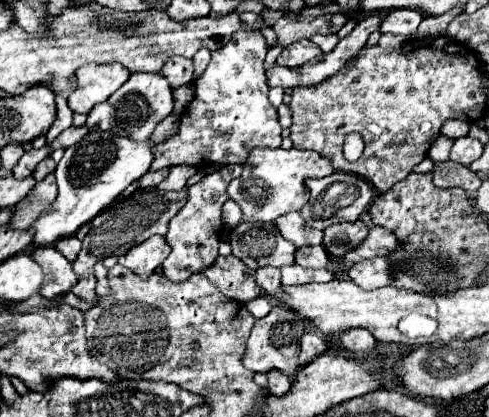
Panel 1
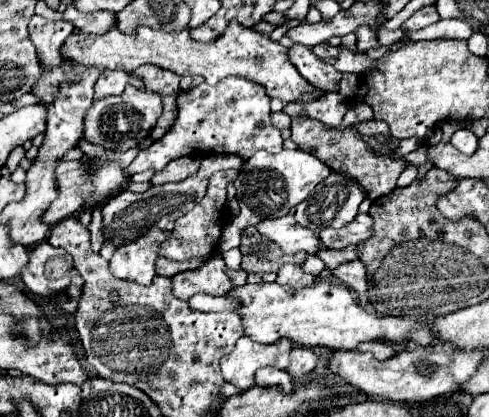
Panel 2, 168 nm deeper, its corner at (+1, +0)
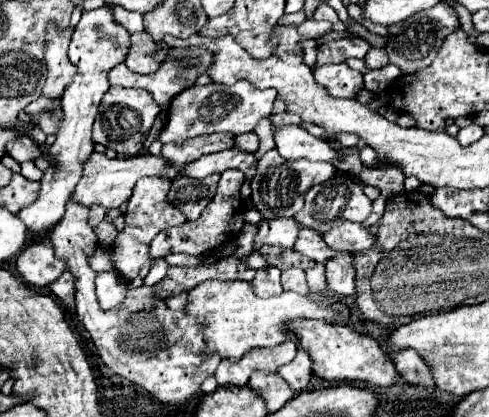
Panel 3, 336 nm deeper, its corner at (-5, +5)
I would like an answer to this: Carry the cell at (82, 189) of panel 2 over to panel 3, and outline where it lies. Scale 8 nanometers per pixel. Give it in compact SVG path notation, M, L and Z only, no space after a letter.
M93 152L91 158L87 158L87 162L83 164L83 178L79 180L73 198L79 200L85 206L101 204L101 206L105 206L109 210L121 208L123 204L129 202L129 198L133 194L133 188L135 188L135 182L139 178L145 178L145 176L153 176L155 178L155 176L159 176L159 178L175 180L175 178L183 176L185 168L187 168L187 164L175 166L169 160L165 160L163 156L153 156L153 154L141 154L141 156L133 156L133 158L123 158L123 160L121 158L111 160L105 154Z

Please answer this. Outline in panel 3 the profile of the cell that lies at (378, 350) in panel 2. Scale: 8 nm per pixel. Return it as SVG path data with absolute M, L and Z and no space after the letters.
M403 350L395 356L395 368L397 374L405 380L405 384L421 386L421 388L435 388L433 376L427 368L427 364L421 360L421 356L415 350Z

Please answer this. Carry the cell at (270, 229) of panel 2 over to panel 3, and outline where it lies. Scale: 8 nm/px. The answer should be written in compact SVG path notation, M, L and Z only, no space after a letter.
M277 218L259 224L259 232L253 242L253 250L261 246L293 246L299 234L299 224L293 218Z

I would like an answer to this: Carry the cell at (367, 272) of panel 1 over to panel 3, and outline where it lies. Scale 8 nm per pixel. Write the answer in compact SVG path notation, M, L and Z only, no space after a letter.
M337 252L325 262L325 278L333 292L341 296L355 294L355 268L351 264L351 254Z

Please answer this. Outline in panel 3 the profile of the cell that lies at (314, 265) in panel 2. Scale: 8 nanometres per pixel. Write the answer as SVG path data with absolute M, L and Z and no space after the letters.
M315 264L315 268L307 270L307 286L311 292L323 294L327 292L327 282L325 282L325 266L323 264Z

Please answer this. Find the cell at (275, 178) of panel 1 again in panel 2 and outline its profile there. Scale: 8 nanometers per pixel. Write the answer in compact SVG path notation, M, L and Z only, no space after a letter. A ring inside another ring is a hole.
M283 149L277 155L261 153L253 159L247 159L243 169L239 171L239 177L233 183L237 189L239 215L235 219L231 219L231 223L225 225L225 229L221 231L221 239L219 239L221 251L239 247L241 231L249 225L257 225L259 219L263 219L263 217L275 219L275 217L283 217L285 213L289 213L289 209L295 207L297 203L305 201L309 197L309 193L315 189L315 185L321 183L325 177L329 177L329 173L331 173L331 169L323 161L319 161L315 155L305 153L301 149L295 149L295 151ZM265 171L275 171L281 181L263 181L261 173L265 173Z

